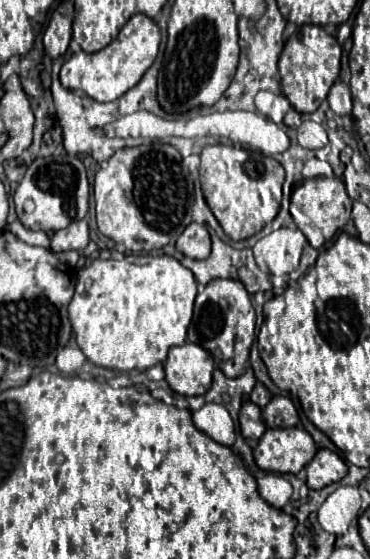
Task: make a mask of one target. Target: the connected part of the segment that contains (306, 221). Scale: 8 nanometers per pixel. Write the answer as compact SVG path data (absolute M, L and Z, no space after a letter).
M317 177L305 179L301 185L295 187L291 195L289 212L296 226L305 233L311 247L321 249L327 241L335 237L335 233L347 223L351 213L351 199L345 191L345 183L337 177Z

